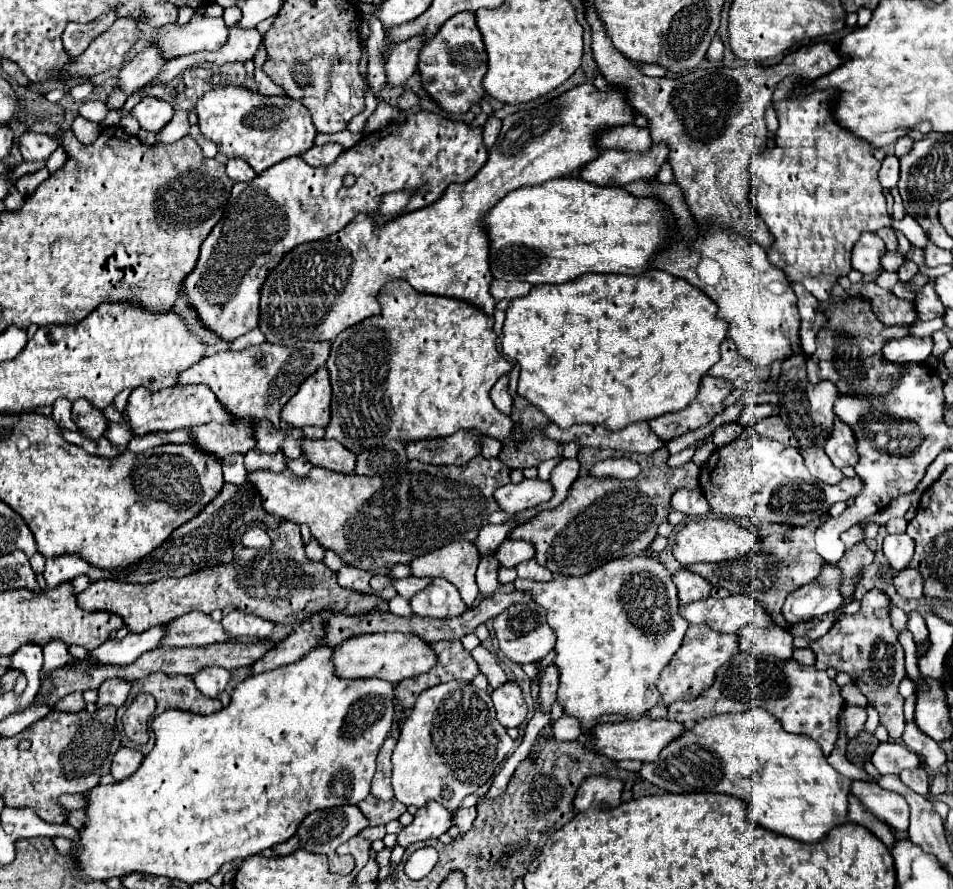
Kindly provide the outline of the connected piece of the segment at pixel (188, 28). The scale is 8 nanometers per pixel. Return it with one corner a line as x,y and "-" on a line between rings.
201,11
191,17
187,25
165,25
153,37
153,45
161,47
167,59
181,57
193,51
217,51
229,39
229,25
223,17
205,19

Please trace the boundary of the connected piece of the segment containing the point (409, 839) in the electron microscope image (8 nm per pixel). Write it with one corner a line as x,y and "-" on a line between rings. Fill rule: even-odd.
429,801
427,807
419,809
415,813
415,819
409,827
403,827
399,833
397,843
401,847
409,847
411,843
419,843
419,841
427,841
427,839
437,839
443,833
447,833
447,829
453,825
451,823
451,813
437,801

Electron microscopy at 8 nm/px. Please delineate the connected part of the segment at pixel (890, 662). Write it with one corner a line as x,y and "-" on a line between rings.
871,589
861,599
861,609
855,615
841,615
837,623
833,623
831,631
819,639
809,643
817,661
815,667
825,671
833,667
835,671
849,673
853,683
861,689
861,693
869,699
879,713
881,725
889,731
891,739
901,739
903,735
903,697
899,695
897,687
905,677
903,667
903,647
897,641
897,633
891,627
889,613
887,613
889,597
881,589

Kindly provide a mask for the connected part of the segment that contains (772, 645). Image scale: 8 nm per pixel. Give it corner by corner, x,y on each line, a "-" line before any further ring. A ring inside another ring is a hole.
747,625
739,631
739,649
747,653
765,653
777,659
791,659
793,655
793,639
783,627
755,627

